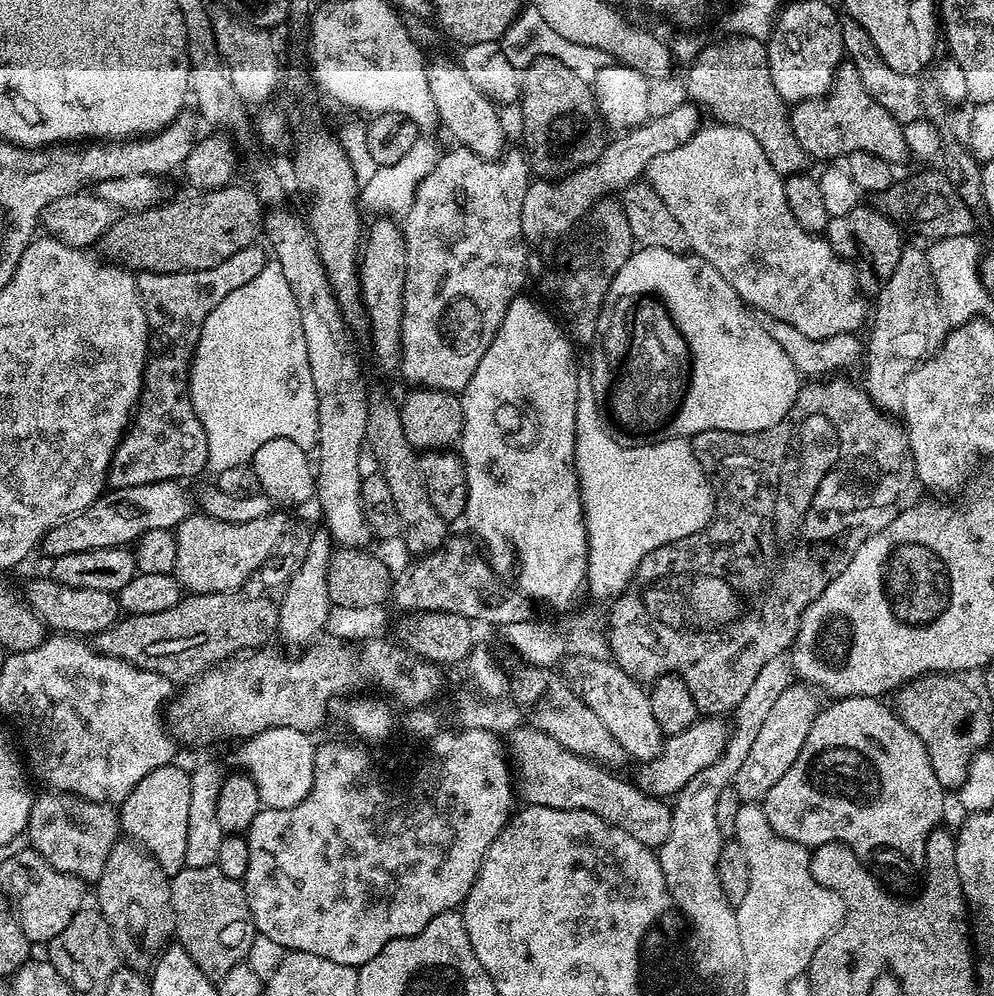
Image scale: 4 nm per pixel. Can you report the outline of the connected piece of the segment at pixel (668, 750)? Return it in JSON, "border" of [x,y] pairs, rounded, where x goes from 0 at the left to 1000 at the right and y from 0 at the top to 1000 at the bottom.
{"border":[[[704,721],[681,739],[671,740],[667,744],[665,755],[656,763],[647,764],[643,768],[643,790],[647,791],[653,799],[665,801],[679,800],[680,796],[702,777],[702,773],[710,773],[724,758],[732,744],[733,728],[724,721]]]}

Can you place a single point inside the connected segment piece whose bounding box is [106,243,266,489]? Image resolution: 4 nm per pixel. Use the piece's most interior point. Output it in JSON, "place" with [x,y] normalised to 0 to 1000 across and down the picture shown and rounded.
{"place":[166,442]}

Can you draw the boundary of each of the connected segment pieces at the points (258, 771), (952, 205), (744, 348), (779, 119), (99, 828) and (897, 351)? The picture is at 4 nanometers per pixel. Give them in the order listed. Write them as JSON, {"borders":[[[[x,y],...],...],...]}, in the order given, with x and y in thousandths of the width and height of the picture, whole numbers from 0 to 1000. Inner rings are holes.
{"borders":[[[[273,731],[252,739],[240,748],[240,770],[248,775],[260,789],[262,806],[268,811],[300,809],[308,797],[312,797],[316,785],[316,761],[319,748],[309,735],[295,731]]],[[[946,171],[930,173],[920,178],[913,186],[898,184],[891,192],[880,194],[879,201],[881,212],[888,217],[905,227],[909,227],[912,221],[919,221],[923,231],[938,241],[978,237],[984,228],[982,214],[972,207],[972,203],[968,203],[961,185]]],[[[641,248],[616,281],[615,292],[625,293],[628,297],[643,299],[655,295],[668,305],[670,311],[686,339],[692,345],[695,357],[695,379],[683,409],[674,422],[675,437],[680,440],[695,440],[710,432],[730,432],[731,434],[766,434],[793,418],[793,413],[801,407],[801,398],[807,389],[807,379],[802,373],[795,355],[775,339],[768,324],[755,312],[744,300],[705,257],[685,255],[665,249]]],[[[743,34],[730,38],[714,46],[709,45],[700,59],[691,65],[691,99],[711,115],[713,112],[719,123],[738,127],[756,135],[763,142],[763,147],[767,147],[767,155],[771,155],[775,167],[779,167],[786,177],[810,172],[815,158],[803,144],[803,139],[799,139],[794,105],[785,97],[783,90],[779,90],[772,45]]],[[[44,793],[33,802],[26,838],[32,854],[37,855],[54,873],[86,886],[100,884],[107,873],[107,861],[122,842],[121,817],[114,808],[91,805],[69,795]]],[[[929,248],[913,249],[906,252],[903,259],[903,267],[899,275],[887,286],[884,293],[880,294],[881,314],[876,314],[875,329],[877,334],[871,337],[871,361],[873,357],[873,386],[871,393],[876,398],[877,403],[883,408],[890,408],[896,404],[904,403],[907,384],[911,376],[915,376],[923,367],[933,361],[946,349],[947,343],[956,332],[954,320],[950,317],[950,312],[946,309],[946,301],[942,297],[942,288],[936,275],[934,259]]]]}

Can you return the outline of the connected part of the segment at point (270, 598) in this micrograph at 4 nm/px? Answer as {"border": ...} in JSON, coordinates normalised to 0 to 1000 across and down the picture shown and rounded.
{"border":[[[291,529],[290,535],[283,540],[280,548],[272,560],[248,584],[233,594],[216,594],[215,596],[189,596],[171,612],[163,612],[159,616],[126,617],[103,633],[95,640],[95,650],[98,655],[114,659],[120,663],[131,665],[140,671],[158,675],[172,683],[174,688],[184,689],[202,679],[211,671],[216,671],[232,663],[238,657],[248,656],[251,653],[261,652],[270,643],[270,638],[277,636],[282,629],[282,609],[284,600],[288,596],[288,588],[294,577],[304,568],[314,543],[311,531]]]}

